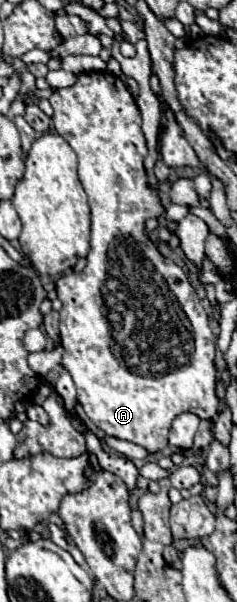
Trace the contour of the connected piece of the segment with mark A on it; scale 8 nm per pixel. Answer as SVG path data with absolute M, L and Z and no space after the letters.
M106 70L78 72L74 86L54 90L48 100L54 108L52 122L54 122L56 132L72 146L72 150L78 156L78 176L80 176L80 182L82 182L82 186L88 194L88 202L90 202L90 208L92 208L92 236L90 236L90 252L86 256L88 264L86 264L82 274L64 274L56 282L58 298L62 302L62 308L60 308L60 344L64 348L62 364L70 372L70 376L76 384L76 390L78 390L76 398L82 404L86 416L100 430L104 430L108 436L140 444L152 454L162 452L162 450L168 448L170 424L178 414L190 412L190 414L196 414L198 418L204 418L204 420L214 420L216 414L220 414L220 398L216 396L216 368L214 368L214 346L216 346L216 342L214 342L214 334L212 334L210 324L208 324L208 314L204 312L204 308L202 308L202 304L200 304L200 300L198 300L198 296L196 296L196 292L194 292L194 288L188 280L188 274L178 264L174 264L174 260L164 258L158 252L156 244L144 232L144 222L148 218L160 218L164 214L164 208L160 204L158 192L152 190L146 182L146 172L144 172L142 162L144 162L144 156L148 154L148 148L146 148L146 140L144 140L142 128L140 128L142 126L142 116L140 116L140 110L136 106L134 96L128 90L128 86L118 76L114 76Z

